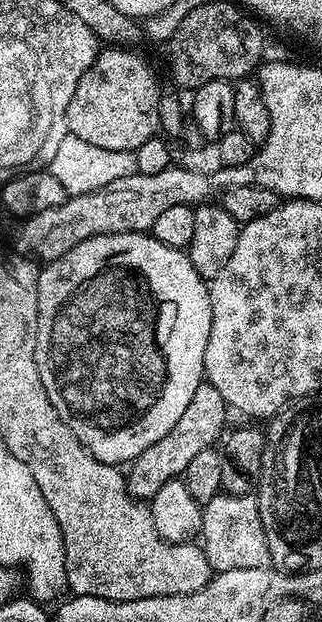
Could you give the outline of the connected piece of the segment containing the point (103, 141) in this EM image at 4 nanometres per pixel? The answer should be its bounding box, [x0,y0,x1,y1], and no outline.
[67,47,163,153]

